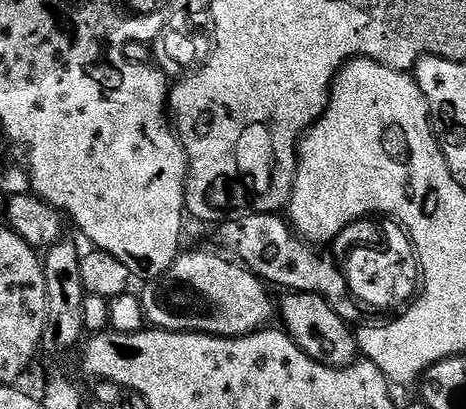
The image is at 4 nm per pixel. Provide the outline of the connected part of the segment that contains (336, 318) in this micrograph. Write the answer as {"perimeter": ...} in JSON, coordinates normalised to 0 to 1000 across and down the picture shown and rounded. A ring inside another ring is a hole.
{"perimeter":[[[614,714],[599,736],[599,785],[609,812],[618,814],[650,861],[667,878],[721,902],[736,902],[768,880],[770,856],[760,807],[723,768],[725,758],[695,736],[680,716]]]}

